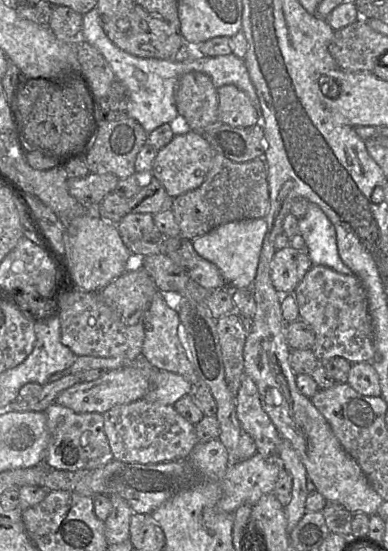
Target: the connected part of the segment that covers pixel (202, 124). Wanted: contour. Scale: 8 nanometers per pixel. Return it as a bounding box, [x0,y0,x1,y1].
[174,72,218,134]

